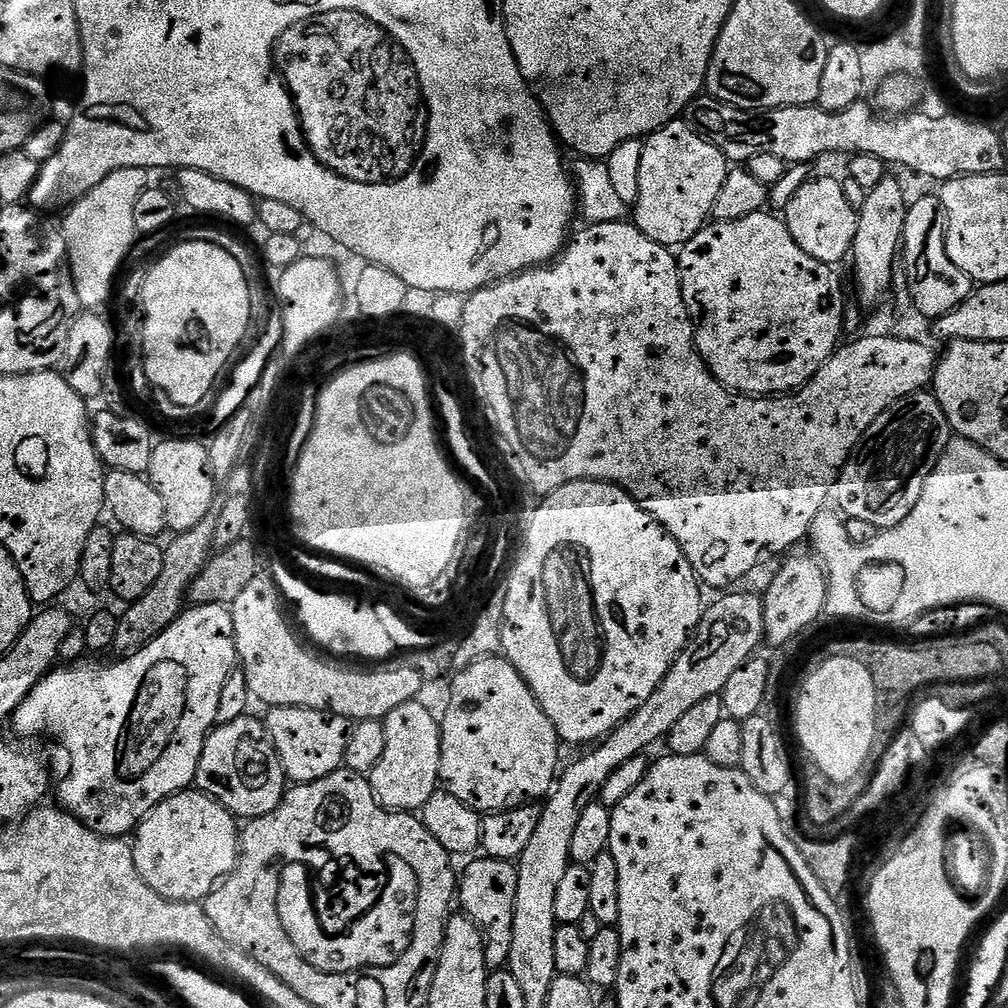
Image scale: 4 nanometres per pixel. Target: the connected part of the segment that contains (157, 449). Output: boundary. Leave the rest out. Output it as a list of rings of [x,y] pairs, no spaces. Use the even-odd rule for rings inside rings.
[[[164,440],[155,445],[146,473],[154,490],[162,497],[162,506],[166,510],[166,525],[173,533],[185,532],[202,518],[217,503],[218,484],[213,480],[208,464],[208,449],[196,440]]]

